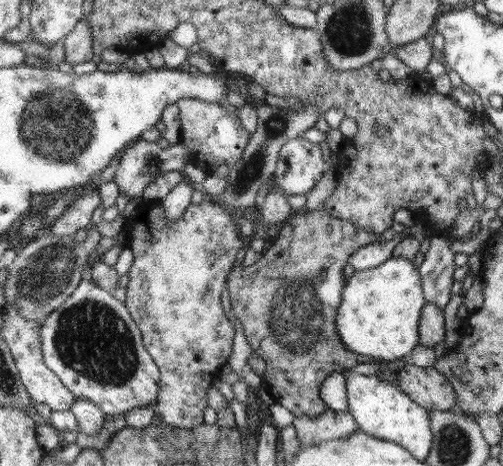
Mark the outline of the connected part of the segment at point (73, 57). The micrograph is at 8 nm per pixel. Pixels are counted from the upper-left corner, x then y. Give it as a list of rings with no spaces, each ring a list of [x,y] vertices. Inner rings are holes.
[[[81,18],[78,24],[63,39],[65,61],[71,65],[91,61],[93,53],[93,30],[87,26],[87,20]]]

